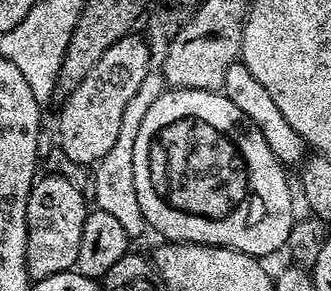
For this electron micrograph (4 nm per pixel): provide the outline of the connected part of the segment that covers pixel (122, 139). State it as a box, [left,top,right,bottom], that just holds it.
[92,70,166,238]

